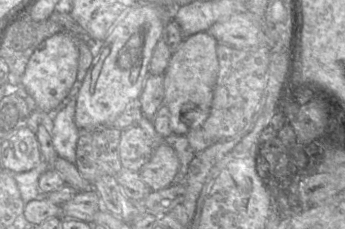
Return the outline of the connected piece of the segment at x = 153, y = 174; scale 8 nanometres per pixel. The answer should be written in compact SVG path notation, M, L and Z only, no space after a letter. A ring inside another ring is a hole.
M159 144L138 172L152 191L157 191L173 183L179 166L175 150L168 144Z

